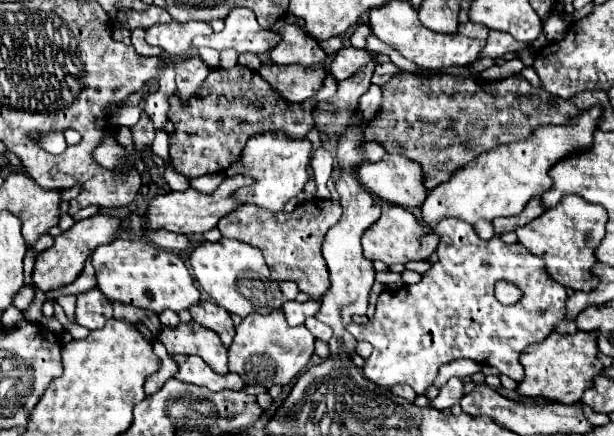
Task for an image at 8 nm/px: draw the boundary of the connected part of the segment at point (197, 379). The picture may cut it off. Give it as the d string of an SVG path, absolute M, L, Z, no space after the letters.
M174 355L174 361L178 363L178 373L176 379L192 385L204 385L210 391L220 391L220 389L232 389L232 391L242 391L244 381L236 377L236 373L226 373L218 375L214 373L202 357L188 357L188 355Z

